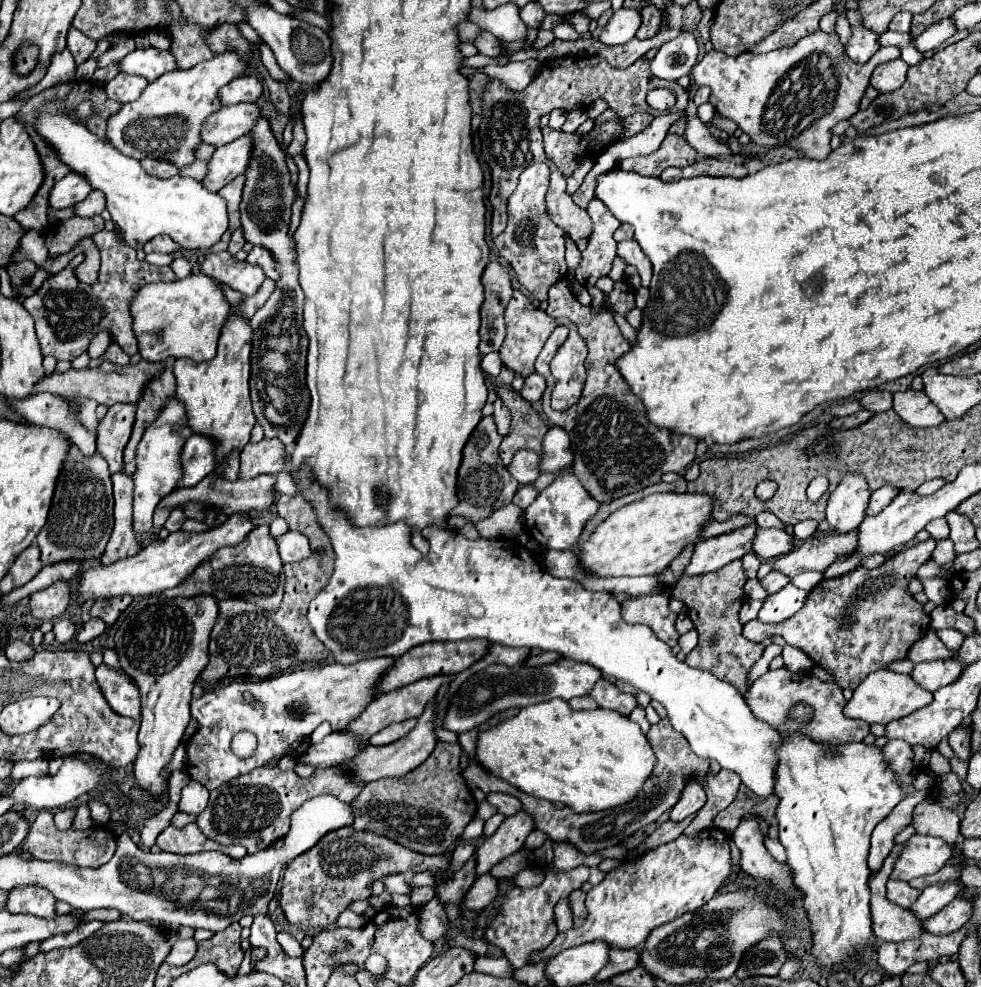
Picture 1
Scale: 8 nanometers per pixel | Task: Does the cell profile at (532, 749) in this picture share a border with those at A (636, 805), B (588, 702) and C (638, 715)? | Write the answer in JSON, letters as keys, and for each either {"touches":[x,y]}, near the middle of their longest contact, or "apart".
{"A":{"touches":[497,776]},"B":{"touches":[580,709]},"C":{"touches":[637,725]}}

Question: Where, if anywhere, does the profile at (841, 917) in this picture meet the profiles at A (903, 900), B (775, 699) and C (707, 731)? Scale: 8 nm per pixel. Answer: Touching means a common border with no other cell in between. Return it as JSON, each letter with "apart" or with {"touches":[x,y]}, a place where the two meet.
{"A":"apart","B":{"touches":[821,742]},"C":{"touches":[778,763]}}

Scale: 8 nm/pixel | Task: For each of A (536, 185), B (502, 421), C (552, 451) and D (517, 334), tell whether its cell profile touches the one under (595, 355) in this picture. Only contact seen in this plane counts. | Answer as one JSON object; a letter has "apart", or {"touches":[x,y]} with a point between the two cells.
{"A":{"touches":[552,285]},"B":"apart","C":{"touches":[569,441]},"D":{"touches":[542,347]}}

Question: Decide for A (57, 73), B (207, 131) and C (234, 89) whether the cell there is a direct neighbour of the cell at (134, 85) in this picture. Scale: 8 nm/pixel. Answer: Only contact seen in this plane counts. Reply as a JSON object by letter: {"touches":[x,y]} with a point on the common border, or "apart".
{"A":"apart","B":"apart","C":"apart"}

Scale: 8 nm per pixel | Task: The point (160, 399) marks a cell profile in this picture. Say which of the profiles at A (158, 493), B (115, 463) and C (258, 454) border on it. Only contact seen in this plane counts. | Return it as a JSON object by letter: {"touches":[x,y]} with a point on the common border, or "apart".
{"A":{"touches":[153,421]},"B":{"touches":[132,426]},"C":"apart"}

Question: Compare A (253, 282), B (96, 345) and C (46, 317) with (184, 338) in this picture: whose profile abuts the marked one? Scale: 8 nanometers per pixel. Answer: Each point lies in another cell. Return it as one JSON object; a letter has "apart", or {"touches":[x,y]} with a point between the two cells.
{"A":{"touches":[211,277]},"B":"apart","C":{"touches":[131,302]}}

